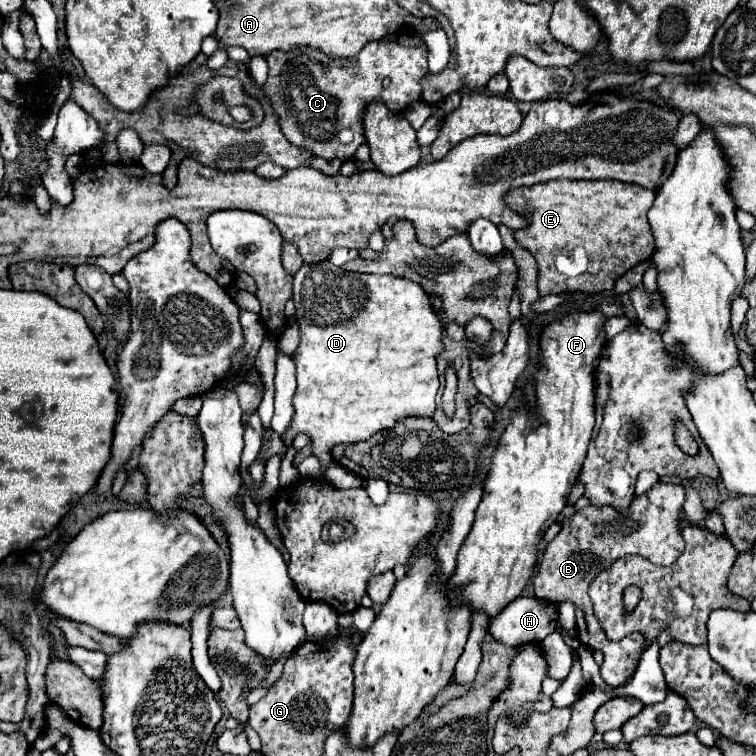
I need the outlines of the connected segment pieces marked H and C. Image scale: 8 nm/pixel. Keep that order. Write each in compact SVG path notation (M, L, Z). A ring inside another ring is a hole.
M518 597L490 619L488 633L504 645L540 643L556 629L558 609L536 597Z
M405 28L399 29L395 33L386 37L367 43L354 59L340 59L332 61L326 59L320 51L312 51L312 47L296 47L294 51L272 51L266 61L268 61L268 79L264 83L264 93L272 103L272 109L280 121L280 129L286 135L286 139L300 149L310 151L316 157L324 159L350 159L356 149L366 141L364 137L364 127L362 127L362 115L366 105L372 99L382 99L396 115L404 113L404 109L420 99L420 79L428 73L428 61L426 61L426 47L416 35L408 35ZM384 79L390 79L388 87L382 85ZM352 131L352 141L344 143L340 139L340 133Z

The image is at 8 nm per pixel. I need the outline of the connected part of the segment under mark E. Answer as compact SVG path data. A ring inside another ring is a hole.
M570 180L546 181L532 187L516 187L504 195L504 203L518 215L528 217L528 227L514 233L518 245L528 249L538 263L538 293L600 293L614 289L614 281L624 275L628 269L638 265L644 259L650 259L654 253L654 237L650 235L650 225L646 219L648 209L654 203L656 193L638 185L622 183L617 180ZM584 247L588 255L588 269L578 277L566 277L556 271L554 257L562 249Z

